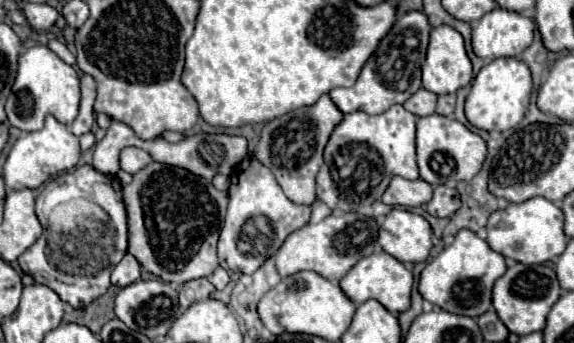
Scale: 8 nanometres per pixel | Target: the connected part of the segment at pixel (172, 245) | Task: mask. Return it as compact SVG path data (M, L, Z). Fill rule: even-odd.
M153 161L123 187L123 201L129 217L129 253L145 271L181 285L207 277L219 267L217 239L227 211L227 193L215 189L211 181Z

